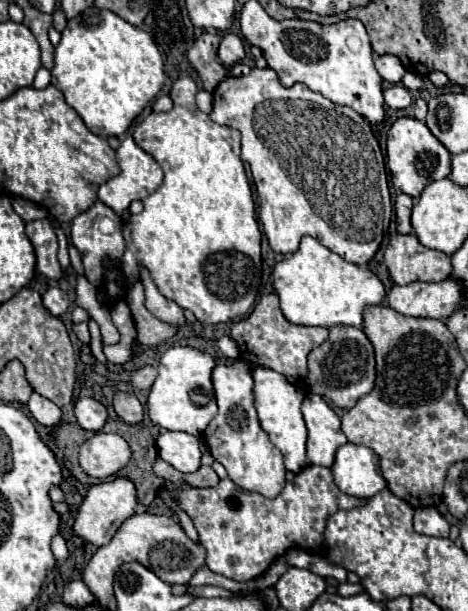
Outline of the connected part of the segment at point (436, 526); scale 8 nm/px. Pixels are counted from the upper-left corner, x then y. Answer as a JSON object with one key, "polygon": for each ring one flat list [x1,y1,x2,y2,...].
{"polygon":[[420,507,414,513,414,529,428,537,448,537,450,525,434,507]]}

